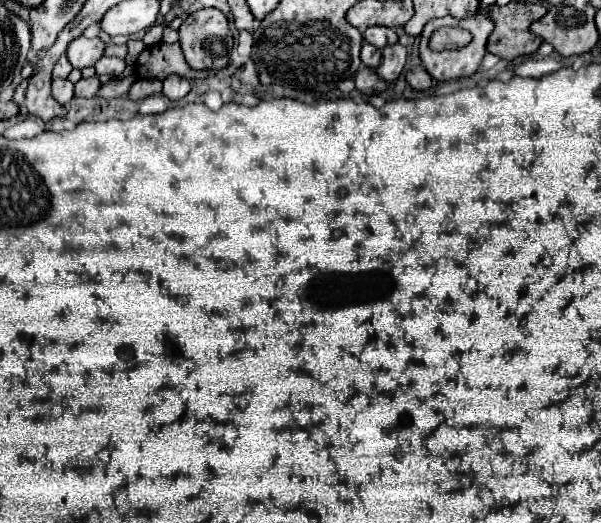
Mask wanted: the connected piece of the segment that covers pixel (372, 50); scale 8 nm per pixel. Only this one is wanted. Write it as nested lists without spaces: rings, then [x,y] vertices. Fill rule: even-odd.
[[[366,42],[366,44],[362,46],[360,58],[362,58],[362,62],[364,62],[368,68],[376,68],[376,66],[380,64],[380,60],[382,60],[382,50],[378,50],[376,46],[372,46],[372,44]]]

